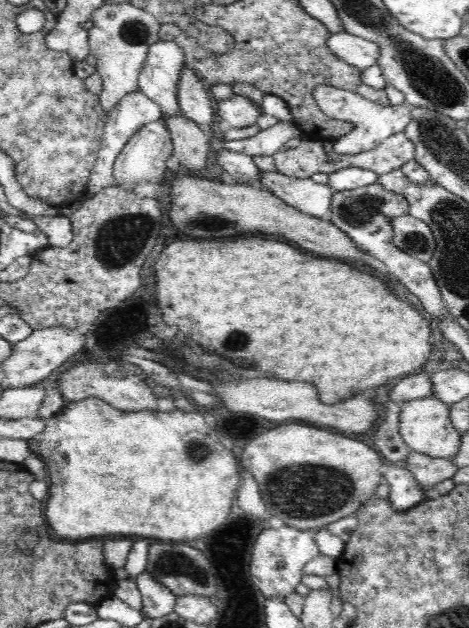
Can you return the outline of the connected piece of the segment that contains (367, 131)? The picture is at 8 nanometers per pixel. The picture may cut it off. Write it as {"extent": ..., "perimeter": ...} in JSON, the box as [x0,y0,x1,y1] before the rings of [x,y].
{"extent":[314,85,412,155],"perimeter":[[[320,85],[314,90],[319,109],[331,118],[353,123],[354,129],[346,135],[341,135],[333,139],[333,151],[340,155],[358,155],[363,151],[370,151],[378,144],[381,144],[391,135],[400,133],[412,119],[412,105],[404,103],[403,105],[385,107],[378,102],[370,101],[362,95],[353,91],[329,85]]]}

